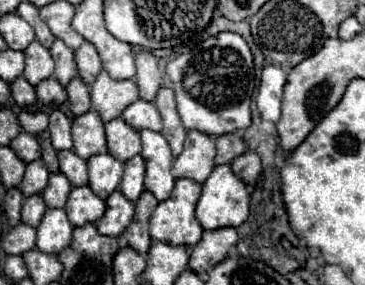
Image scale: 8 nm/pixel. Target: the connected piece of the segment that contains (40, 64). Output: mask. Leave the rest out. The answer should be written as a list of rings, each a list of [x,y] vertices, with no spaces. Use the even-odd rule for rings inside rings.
[[[38,41],[30,43],[30,47],[24,51],[26,55],[26,69],[24,77],[30,85],[38,85],[40,81],[48,79],[54,73],[54,59],[48,49],[44,49]]]

